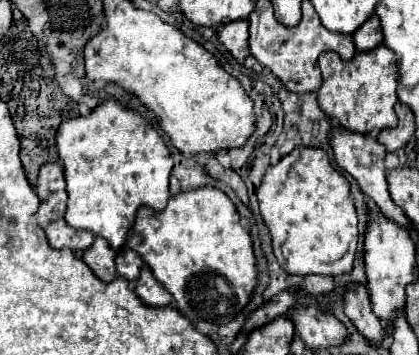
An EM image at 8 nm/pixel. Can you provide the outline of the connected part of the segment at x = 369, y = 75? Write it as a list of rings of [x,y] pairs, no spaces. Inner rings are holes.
[[[380,45],[374,51],[356,53],[350,61],[342,61],[340,55],[328,51],[318,57],[318,65],[324,79],[318,91],[318,105],[328,117],[336,119],[344,129],[356,133],[396,127],[398,119],[394,113],[394,103],[398,101],[398,63],[394,51]]]

